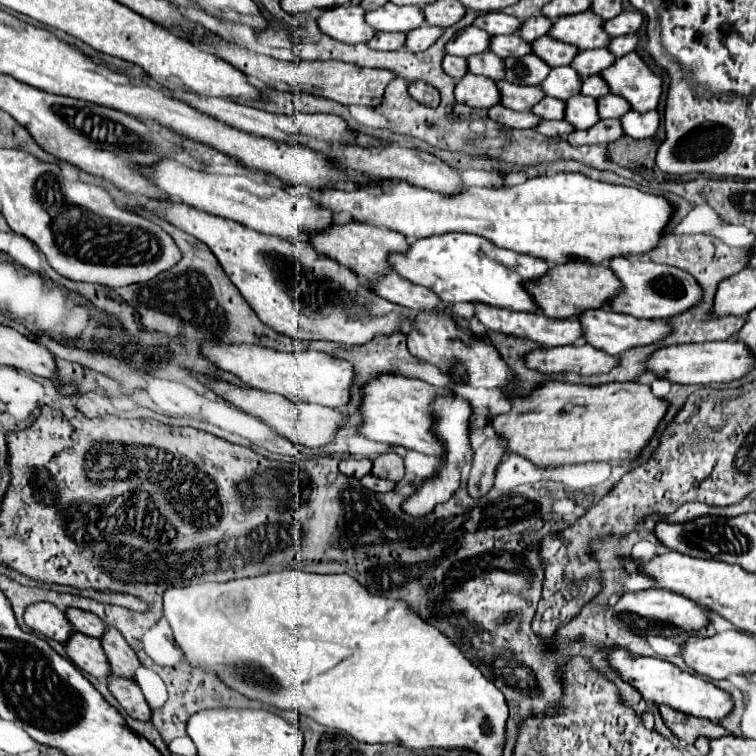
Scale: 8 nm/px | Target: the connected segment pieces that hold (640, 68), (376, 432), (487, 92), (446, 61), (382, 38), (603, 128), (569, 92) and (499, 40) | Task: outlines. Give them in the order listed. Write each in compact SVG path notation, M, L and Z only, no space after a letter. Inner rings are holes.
M637 52L615 58L615 62L601 72L601 78L609 84L609 90L623 96L633 110L655 110L661 98L661 76L655 74Z
M381 374L371 378L363 388L361 388L361 424L357 426L359 434L385 442L389 446L405 446L409 450L417 450L421 454L433 454L441 456L443 446L439 440L435 440L431 426L433 426L433 416L431 416L431 404L433 398L439 394L445 394L443 388L435 388L423 380L417 378L405 378L397 374Z
M467 72L455 86L455 100L471 108L487 110L499 102L499 92L493 80Z
M443 56L443 70L453 78L453 80L459 80L465 72L467 72L467 64L465 64L465 58L459 58L459 56Z
M375 32L373 40L369 40L367 46L375 50L399 50L403 48L403 40L405 34L401 32Z
M599 120L595 126L591 126L587 130L573 130L567 136L567 142L573 146L581 146L581 144L605 146L605 144L615 142L619 136L623 136L619 120Z
M569 66L551 68L549 76L541 82L541 90L545 92L545 96L553 96L559 100L567 100L579 94L579 88L581 88L581 76L577 76L577 72L573 72L573 68Z
M517 34L493 36L491 42L489 42L489 50L493 54L497 54L499 58L505 58L505 56L523 56L523 54L531 52L529 42L521 40Z

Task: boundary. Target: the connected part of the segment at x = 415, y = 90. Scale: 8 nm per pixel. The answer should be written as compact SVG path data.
M413 82L409 86L409 92L411 92L413 100L417 100L419 104L425 104L425 106L437 106L439 104L439 92L437 92L437 88L433 88L429 84Z

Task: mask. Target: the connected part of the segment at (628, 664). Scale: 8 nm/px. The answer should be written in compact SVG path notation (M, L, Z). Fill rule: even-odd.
M603 646L601 654L607 658L611 670L615 670L623 682L633 686L649 704L667 704L679 712L697 716L697 718L707 718L711 722L717 722L719 718L727 716L729 710L733 708L731 696L717 686L713 686L709 680L689 674L679 670L675 664L661 660L661 658L647 658L647 656L633 656L625 648L619 646Z

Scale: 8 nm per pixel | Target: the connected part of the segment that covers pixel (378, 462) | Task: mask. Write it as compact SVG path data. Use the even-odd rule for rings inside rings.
M389 452L389 454L381 454L379 458L373 460L373 470L371 470L373 476L377 478L387 478L387 480L393 480L393 482L399 482L405 474L405 464L403 464L403 458L395 452Z

